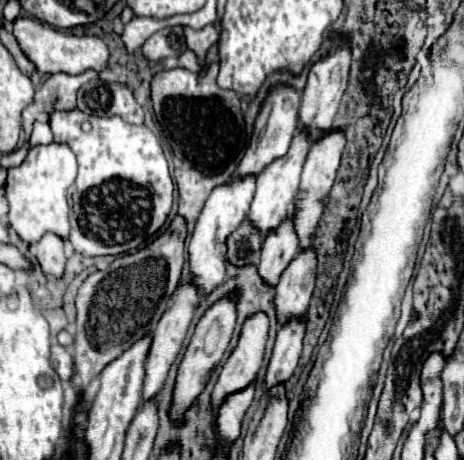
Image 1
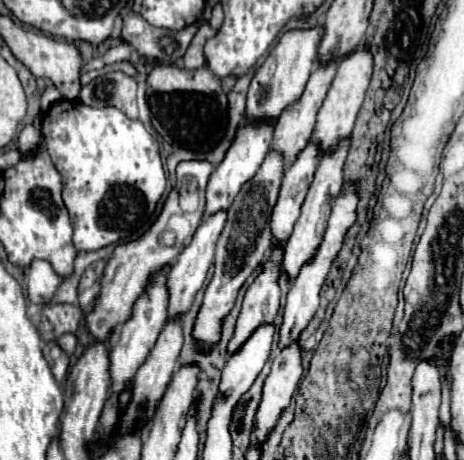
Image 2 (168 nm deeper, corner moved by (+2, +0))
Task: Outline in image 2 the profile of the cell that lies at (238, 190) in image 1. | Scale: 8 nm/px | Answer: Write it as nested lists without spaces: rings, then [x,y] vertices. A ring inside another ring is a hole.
[[[244,122],[238,128],[236,140],[226,152],[226,158],[222,160],[222,164],[214,170],[214,174],[208,180],[208,188],[206,188],[206,214],[208,216],[216,214],[218,210],[228,210],[230,202],[234,202],[242,186],[250,182],[250,178],[254,178],[254,174],[258,172],[258,166],[262,166],[270,150],[272,132],[274,132],[274,122]]]

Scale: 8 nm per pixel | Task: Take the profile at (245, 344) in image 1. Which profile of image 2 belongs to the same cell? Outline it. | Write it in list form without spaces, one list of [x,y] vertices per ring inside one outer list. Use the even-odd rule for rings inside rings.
[[[274,244],[270,260],[264,262],[264,272],[254,280],[254,284],[246,290],[242,310],[236,322],[234,336],[228,344],[228,356],[254,334],[262,322],[274,322],[280,306],[280,288],[278,288],[278,276],[280,276],[280,258],[282,258],[282,246]]]

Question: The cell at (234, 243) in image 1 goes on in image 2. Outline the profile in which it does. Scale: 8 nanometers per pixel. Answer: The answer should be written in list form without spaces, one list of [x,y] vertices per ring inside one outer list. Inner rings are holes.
[[[268,152],[258,174],[248,184],[244,184],[242,192],[236,196],[234,204],[228,210],[226,226],[216,244],[214,278],[204,292],[204,302],[202,302],[202,308],[198,312],[198,318],[192,330],[192,338],[196,340],[198,350],[206,350],[206,346],[214,346],[214,342],[218,342],[222,334],[222,322],[226,314],[230,314],[230,310],[234,308],[238,290],[242,288],[246,278],[252,274],[252,270],[264,262],[266,250],[272,246],[270,214],[278,198],[282,176],[284,176],[284,164],[282,164],[280,154]]]

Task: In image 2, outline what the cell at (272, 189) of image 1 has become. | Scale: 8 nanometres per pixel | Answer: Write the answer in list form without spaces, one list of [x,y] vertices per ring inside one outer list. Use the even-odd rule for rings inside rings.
[[[330,62],[326,66],[316,66],[310,74],[310,80],[306,84],[302,98],[296,104],[292,104],[288,110],[284,110],[284,114],[278,118],[276,128],[274,128],[274,138],[272,138],[272,150],[282,156],[284,168],[290,168],[294,164],[294,158],[298,158],[298,154],[306,148],[310,134],[314,130],[314,124],[316,124],[316,114],[326,98],[326,92],[334,80],[334,74],[336,74],[336,62]]]

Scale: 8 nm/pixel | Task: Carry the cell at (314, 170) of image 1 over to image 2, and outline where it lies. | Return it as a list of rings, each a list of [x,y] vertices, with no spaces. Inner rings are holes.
[[[358,50],[350,56],[346,56],[342,60],[342,64],[338,66],[336,78],[334,78],[334,82],[328,90],[328,96],[326,96],[320,112],[318,112],[316,126],[314,126],[314,132],[310,138],[310,142],[314,142],[314,146],[318,146],[322,154],[326,154],[326,150],[334,150],[334,142],[338,142],[338,138],[350,136],[356,114],[364,102],[364,94],[366,94],[370,76],[372,76],[372,56],[368,50]]]

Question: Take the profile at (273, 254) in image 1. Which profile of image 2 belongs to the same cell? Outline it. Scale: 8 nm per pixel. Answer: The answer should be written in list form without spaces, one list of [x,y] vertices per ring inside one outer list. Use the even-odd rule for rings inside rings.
[[[308,144],[296,162],[284,172],[284,180],[280,186],[278,202],[272,210],[272,240],[274,242],[288,242],[290,234],[294,232],[294,224],[302,210],[302,202],[308,194],[310,182],[314,180],[314,170],[318,168],[318,148]]]

